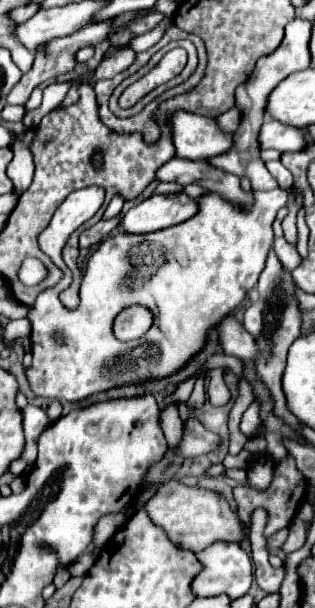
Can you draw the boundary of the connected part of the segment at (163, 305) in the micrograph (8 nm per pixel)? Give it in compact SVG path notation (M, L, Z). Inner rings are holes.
M87 186L87 188L81 188L81 190L71 192L71 194L65 198L65 202L57 208L57 212L55 212L51 224L41 232L38 238L38 244L42 252L49 256L63 272L63 277L57 286L55 286L55 288L49 288L49 290L45 290L45 292L41 292L41 294L37 296L35 304L29 308L29 314L27 314L27 320L31 322L31 352L33 352L33 364L25 370L25 376L27 376L27 382L29 382L31 390L33 390L33 394L35 394L35 396L41 396L41 398L47 398L47 400L69 400L69 402L75 402L75 400L83 400L83 398L87 398L87 396L91 396L91 394L109 390L109 388L119 386L119 384L125 384L125 382L137 382L137 380L147 380L147 378L165 378L165 376L177 372L177 370L203 346L203 342L205 342L205 338L207 338L207 330L213 328L225 314L233 312L233 310L243 302L247 290L251 290L251 288L257 284L257 278L259 278L259 274L261 274L261 270L263 270L263 266L265 266L265 260L267 260L267 252L269 252L269 248L273 246L273 222L275 222L277 210L287 204L287 192L253 192L253 204L251 204L251 208L241 208L241 206L237 206L237 204L233 204L233 202L221 198L221 196L215 194L215 192L205 192L203 196L197 198L199 212L197 212L193 218L189 218L187 222L183 222L183 224L171 226L171 228L167 228L167 230L151 232L151 234L139 234L139 236L135 236L135 234L109 236L107 240L101 242L101 246L99 246L99 248L93 252L93 256L89 258L89 268L85 270L85 276L83 276L83 282L81 282L81 304L79 304L79 308L77 308L77 310L67 310L67 308L59 302L59 292L65 290L71 284L72 272L67 268L67 264L63 262L61 252L63 252L63 248L65 248L69 236L97 213L104 202L104 198L105 190L103 190L101 186ZM131 304L143 304L143 306L151 308L151 312L155 314L155 324L153 324L153 328L151 328L141 340L119 342L119 340L115 340L113 330L111 330L113 318L115 318L125 306L131 306ZM53 334L61 334L61 336L63 336L63 342L55 342L55 340L51 338Z

